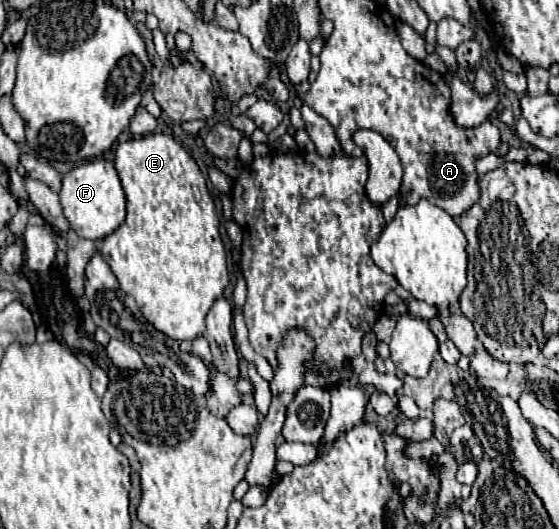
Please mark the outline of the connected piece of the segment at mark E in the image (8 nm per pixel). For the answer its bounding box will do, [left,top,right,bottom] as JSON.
[100,134,230,342]

